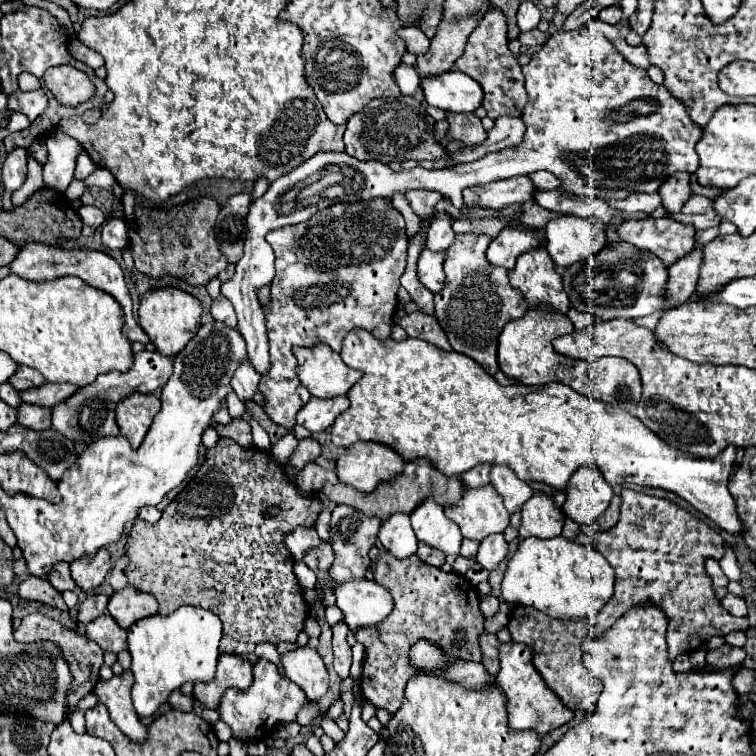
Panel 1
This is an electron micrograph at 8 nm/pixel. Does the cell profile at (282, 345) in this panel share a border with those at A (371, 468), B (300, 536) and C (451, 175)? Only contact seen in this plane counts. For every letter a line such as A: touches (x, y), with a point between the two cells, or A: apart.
A: apart
B: apart
C: touches (305, 221)

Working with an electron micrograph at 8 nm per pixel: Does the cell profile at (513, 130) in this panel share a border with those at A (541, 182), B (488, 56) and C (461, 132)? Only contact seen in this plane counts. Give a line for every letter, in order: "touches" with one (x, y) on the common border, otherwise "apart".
A: apart
B: touches (508, 115)
C: touches (478, 143)

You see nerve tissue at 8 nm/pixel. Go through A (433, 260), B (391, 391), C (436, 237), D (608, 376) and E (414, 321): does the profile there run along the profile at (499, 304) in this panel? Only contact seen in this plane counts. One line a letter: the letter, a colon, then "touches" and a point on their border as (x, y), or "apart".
A: touches (444, 273)
B: touches (474, 361)
C: touches (451, 243)
D: touches (500, 334)
E: touches (443, 330)

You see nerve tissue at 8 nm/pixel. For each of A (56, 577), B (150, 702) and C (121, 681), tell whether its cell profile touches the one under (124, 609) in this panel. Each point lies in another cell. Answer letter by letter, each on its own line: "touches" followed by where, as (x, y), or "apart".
A: apart
B: touches (140, 619)
C: apart

